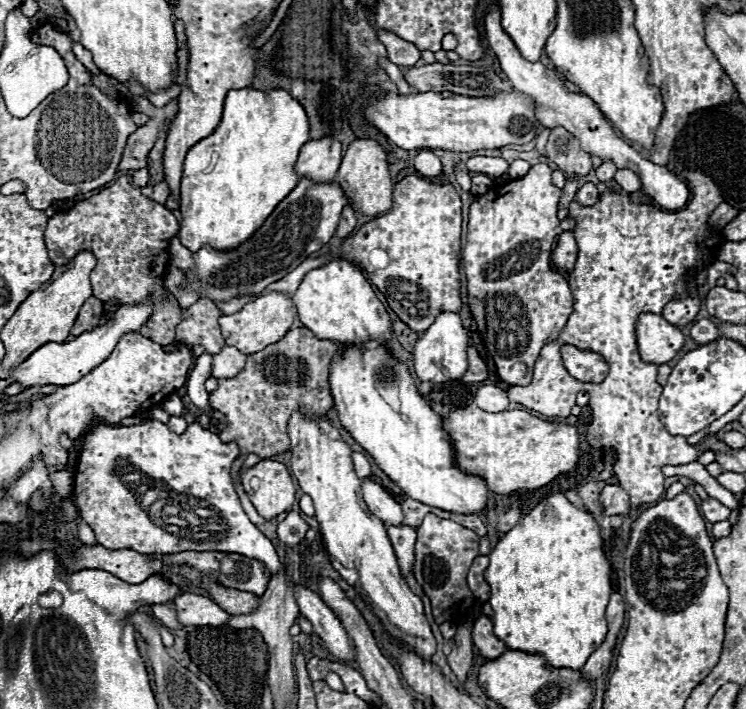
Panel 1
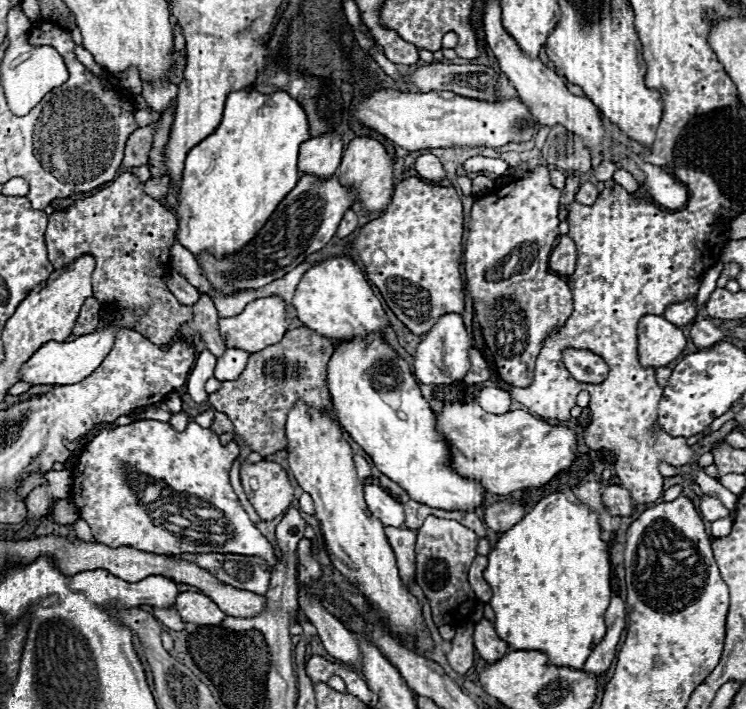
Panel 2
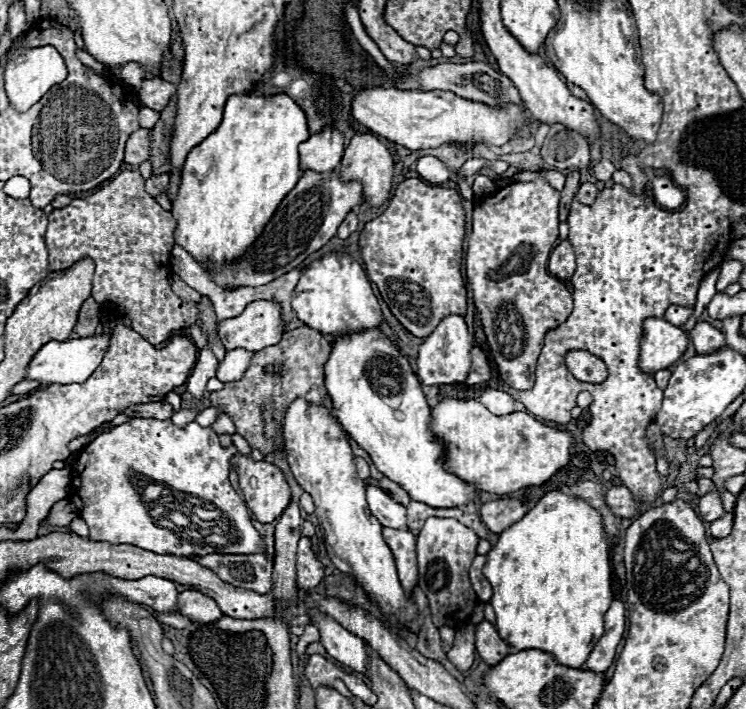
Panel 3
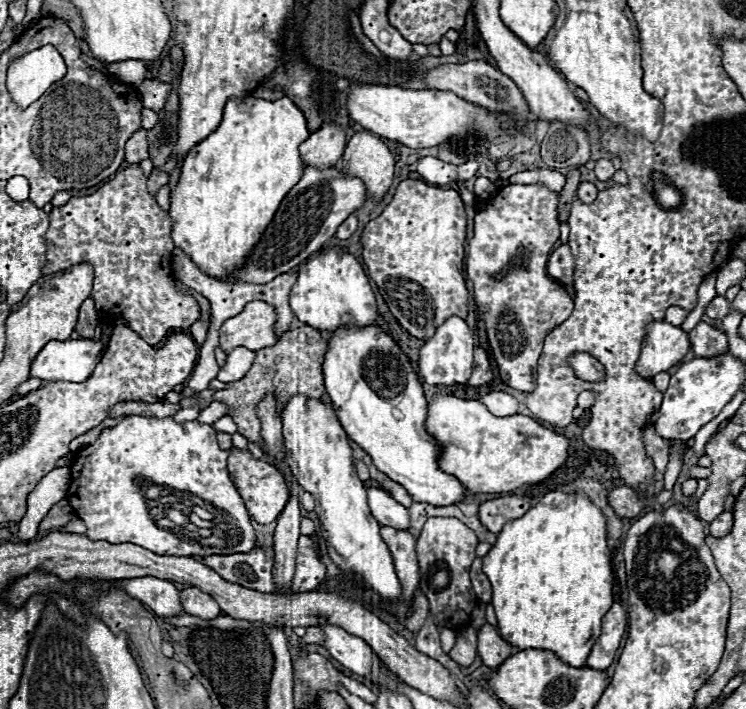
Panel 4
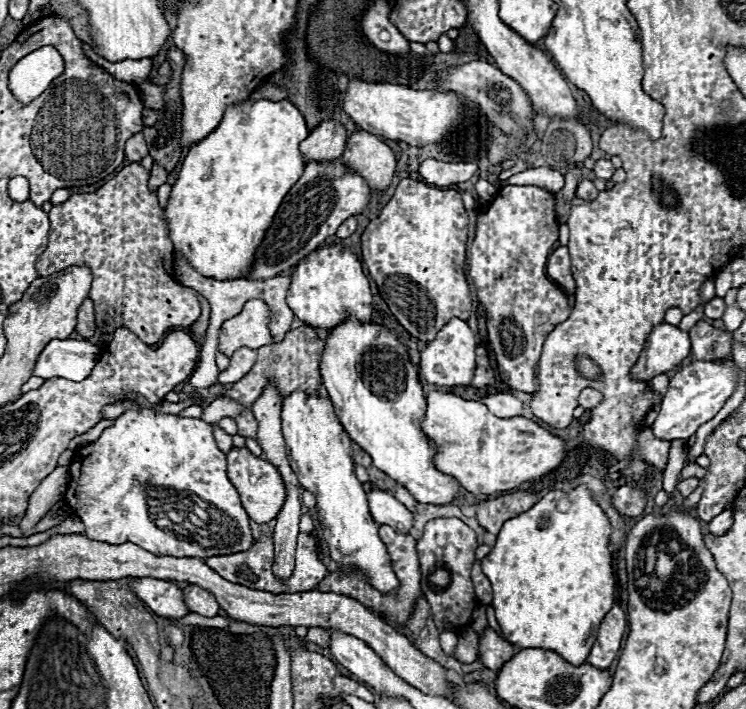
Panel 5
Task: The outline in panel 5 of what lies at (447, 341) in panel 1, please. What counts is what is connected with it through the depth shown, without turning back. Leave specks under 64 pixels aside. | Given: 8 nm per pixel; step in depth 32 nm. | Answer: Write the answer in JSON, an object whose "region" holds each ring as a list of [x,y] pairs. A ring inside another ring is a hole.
{"region":[[[452,318],[436,336],[428,342],[420,356],[420,372],[428,384],[436,386],[470,386],[476,370],[476,338],[464,320]]]}

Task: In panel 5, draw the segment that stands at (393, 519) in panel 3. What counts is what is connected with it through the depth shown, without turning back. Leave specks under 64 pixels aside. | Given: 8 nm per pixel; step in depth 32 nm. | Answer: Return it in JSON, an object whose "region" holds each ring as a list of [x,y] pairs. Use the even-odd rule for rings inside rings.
{"region":[[[372,490],[368,494],[368,504],[370,504],[370,514],[378,524],[386,524],[402,534],[408,534],[412,530],[414,522],[412,514],[392,494],[382,490]]]}

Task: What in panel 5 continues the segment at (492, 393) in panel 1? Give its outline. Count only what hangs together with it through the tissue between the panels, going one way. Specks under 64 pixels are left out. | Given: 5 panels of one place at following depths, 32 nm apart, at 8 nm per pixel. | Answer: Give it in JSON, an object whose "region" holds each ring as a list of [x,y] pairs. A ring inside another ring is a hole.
{"region":[[[492,394],[492,396],[486,396],[482,402],[490,408],[492,414],[500,418],[514,418],[524,414],[524,402],[520,402],[510,394]]]}

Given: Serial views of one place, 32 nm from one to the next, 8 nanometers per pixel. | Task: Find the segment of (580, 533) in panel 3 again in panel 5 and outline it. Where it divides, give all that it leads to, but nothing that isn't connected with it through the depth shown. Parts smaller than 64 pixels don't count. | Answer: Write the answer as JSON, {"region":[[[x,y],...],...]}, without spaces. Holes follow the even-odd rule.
{"region":[[[584,484],[572,492],[550,490],[530,510],[504,522],[496,546],[482,560],[482,570],[492,582],[492,606],[508,642],[520,648],[554,650],[574,666],[580,666],[586,660],[604,614],[614,606],[616,578],[612,570],[612,552],[608,550],[610,534],[612,526],[608,516]],[[562,498],[570,500],[570,508],[566,512],[558,510],[558,502]]]}

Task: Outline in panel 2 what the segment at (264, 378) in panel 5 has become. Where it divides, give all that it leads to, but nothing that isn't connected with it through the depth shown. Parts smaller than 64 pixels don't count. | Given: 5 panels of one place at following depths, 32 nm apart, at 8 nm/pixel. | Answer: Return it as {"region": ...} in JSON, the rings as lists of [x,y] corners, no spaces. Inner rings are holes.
{"region":[[[302,326],[288,330],[278,344],[266,346],[260,352],[254,352],[248,360],[246,370],[238,380],[222,382],[222,388],[208,396],[212,408],[224,412],[232,424],[234,432],[226,432],[230,438],[242,436],[250,450],[270,456],[286,448],[284,424],[294,402],[304,400],[312,408],[328,408],[330,394],[326,388],[326,364],[334,352],[334,344],[314,330]]]}

